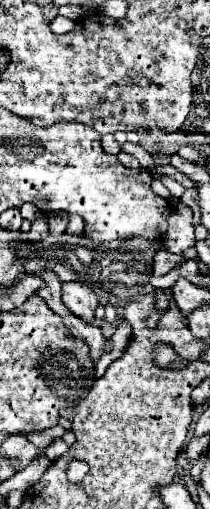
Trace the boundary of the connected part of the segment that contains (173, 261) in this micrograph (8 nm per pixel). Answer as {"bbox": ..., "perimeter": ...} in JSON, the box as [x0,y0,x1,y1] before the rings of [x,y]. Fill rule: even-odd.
{"bbox":[154,249,182,277],"perimeter":[[[160,249],[160,251],[154,255],[154,275],[160,277],[160,275],[170,273],[180,261],[182,261],[180,255],[174,255],[174,253],[166,251],[166,249]]]}

